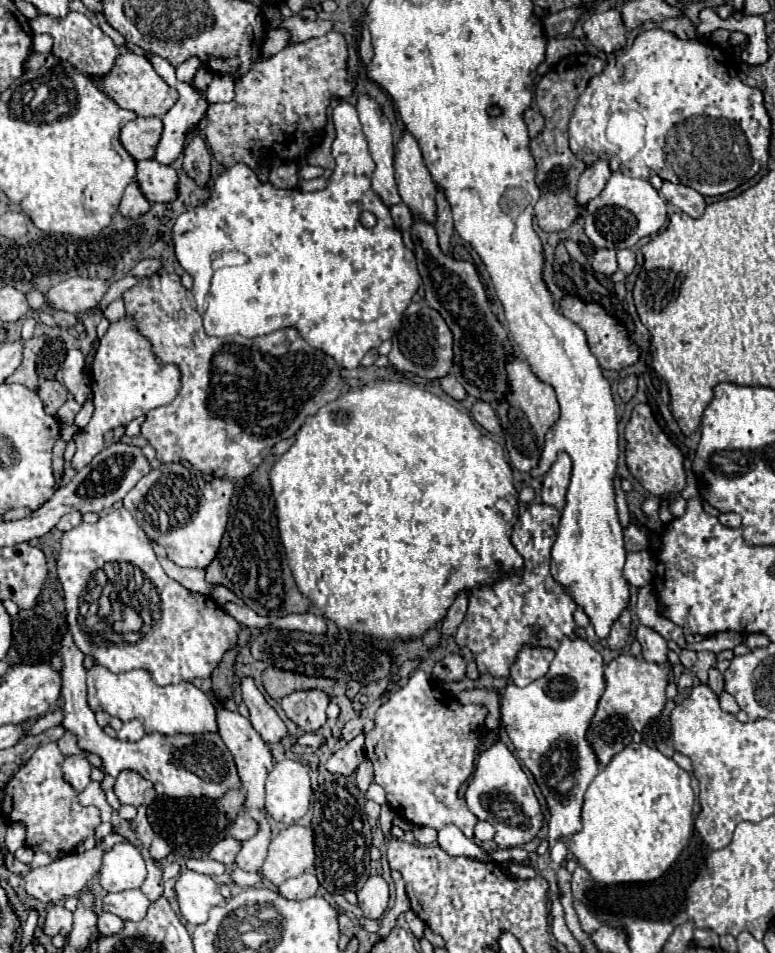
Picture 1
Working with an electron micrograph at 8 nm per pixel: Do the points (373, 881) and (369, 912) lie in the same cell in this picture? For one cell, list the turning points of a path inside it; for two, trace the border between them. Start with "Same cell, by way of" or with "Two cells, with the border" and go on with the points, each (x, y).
Same cell, by way of (369, 897)

